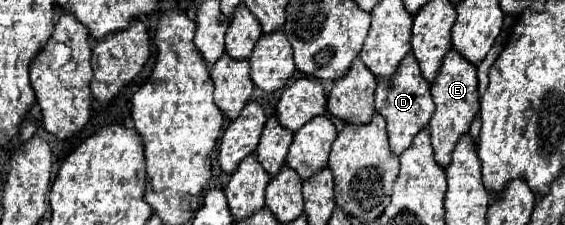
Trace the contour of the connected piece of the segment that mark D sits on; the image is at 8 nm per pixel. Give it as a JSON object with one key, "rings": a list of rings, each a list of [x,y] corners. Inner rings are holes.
{"rings":[[[408,53],[402,59],[402,65],[398,65],[398,69],[394,71],[394,77],[390,77],[390,81],[378,81],[376,111],[386,117],[390,147],[396,155],[400,155],[404,149],[408,149],[412,145],[414,135],[424,125],[428,125],[432,111],[434,111],[434,101],[430,95],[430,83],[422,77],[422,73],[418,69],[418,61],[414,61],[412,53]]]}

